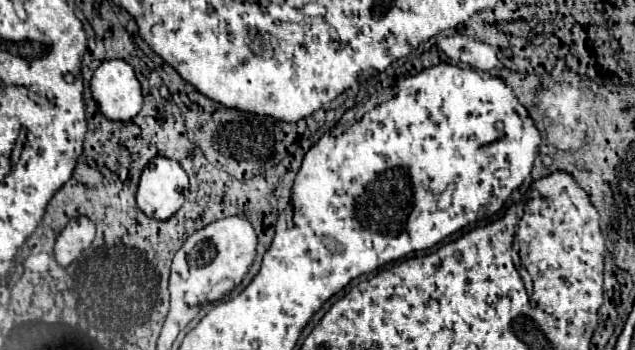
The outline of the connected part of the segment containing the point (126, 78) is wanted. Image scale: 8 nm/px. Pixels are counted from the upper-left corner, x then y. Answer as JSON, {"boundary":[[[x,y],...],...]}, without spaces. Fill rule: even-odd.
{"boundary":[[[103,61],[91,77],[91,95],[99,113],[111,121],[129,121],[143,107],[141,85],[129,63]]]}

